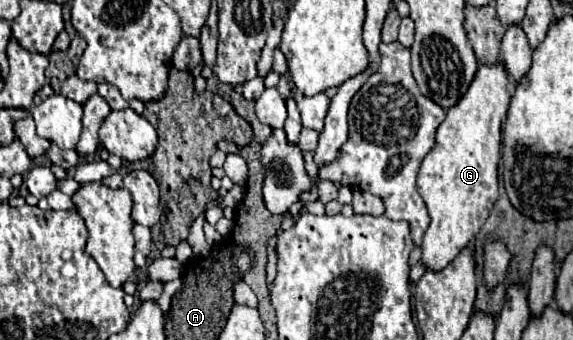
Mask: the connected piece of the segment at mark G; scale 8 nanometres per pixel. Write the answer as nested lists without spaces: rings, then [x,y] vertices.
[[[502,62],[478,64],[476,78],[470,82],[464,98],[448,110],[444,122],[436,128],[436,144],[420,164],[418,194],[432,218],[422,242],[422,262],[430,270],[442,270],[468,246],[498,198],[502,122],[510,102],[508,82],[510,76]]]

